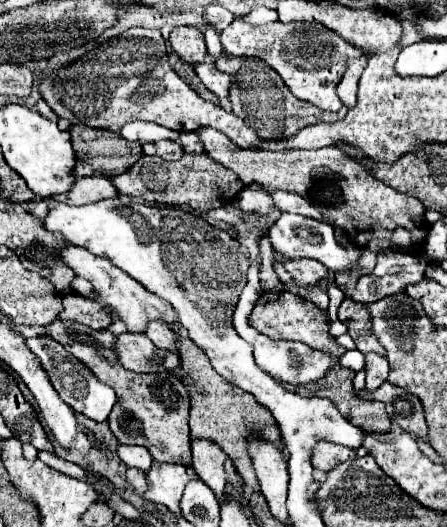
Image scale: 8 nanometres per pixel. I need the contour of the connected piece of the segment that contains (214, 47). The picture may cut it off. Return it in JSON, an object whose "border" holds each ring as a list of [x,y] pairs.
{"border":[[[207,26],[207,30],[205,30],[205,44],[207,44],[209,56],[213,56],[213,60],[217,60],[219,56],[227,56],[227,52],[223,50],[223,46],[219,42],[219,34],[213,26]]]}

